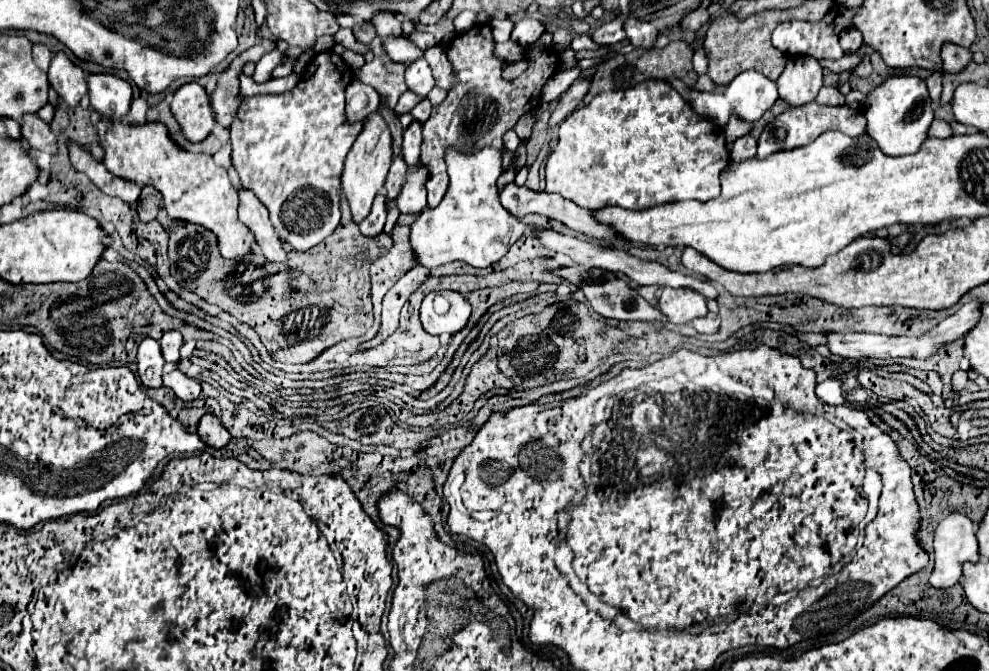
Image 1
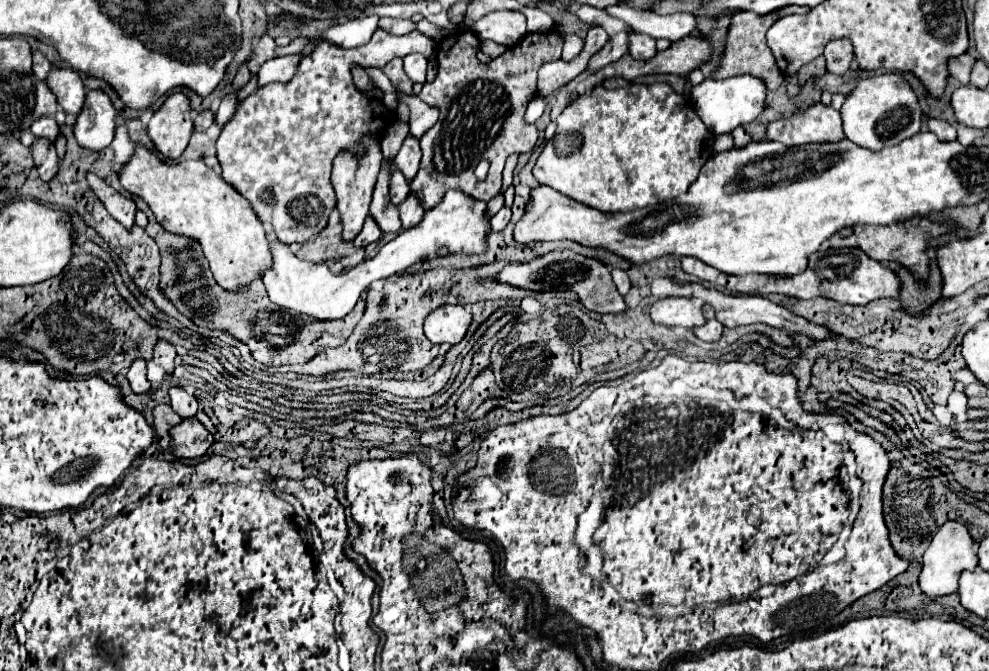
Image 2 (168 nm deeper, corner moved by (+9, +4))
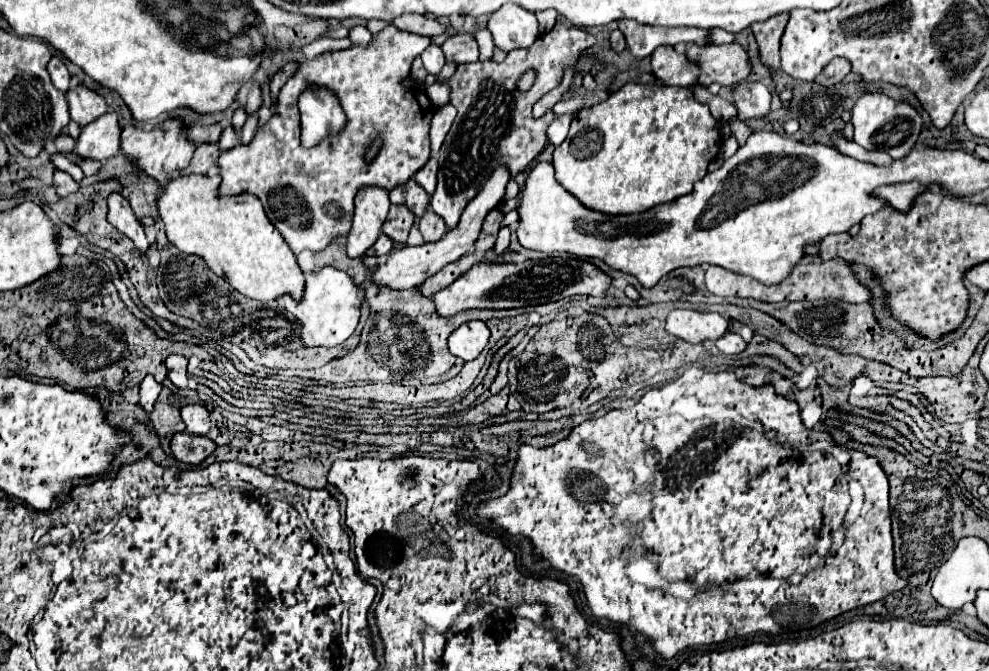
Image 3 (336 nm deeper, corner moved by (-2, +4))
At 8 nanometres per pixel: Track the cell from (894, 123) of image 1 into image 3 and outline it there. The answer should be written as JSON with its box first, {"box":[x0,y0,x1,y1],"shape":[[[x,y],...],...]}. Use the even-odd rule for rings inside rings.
{"box":[851,92,923,158],"shape":[[[867,92],[859,96],[851,110],[851,122],[855,126],[853,140],[861,144],[865,150],[885,150],[891,158],[903,158],[917,142],[923,120],[921,114],[905,100],[895,102],[891,96],[879,92]]]}

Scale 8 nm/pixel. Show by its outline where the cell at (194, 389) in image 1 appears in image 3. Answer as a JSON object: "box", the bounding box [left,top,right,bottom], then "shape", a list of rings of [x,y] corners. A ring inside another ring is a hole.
{"box":[181,404,209,436],"shape":[[[187,404],[181,408],[181,418],[187,424],[187,432],[205,436],[209,430],[209,412],[201,404]]]}

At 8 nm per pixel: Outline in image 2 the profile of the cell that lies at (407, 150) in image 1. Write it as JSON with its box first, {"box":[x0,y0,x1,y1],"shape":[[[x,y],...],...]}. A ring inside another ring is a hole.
{"box":[396,136,422,180],"shape":[[[406,136],[398,156],[396,156],[396,168],[406,176],[406,180],[414,180],[418,168],[420,168],[420,158],[422,158],[422,152],[420,152],[420,144],[416,138],[412,136]]]}

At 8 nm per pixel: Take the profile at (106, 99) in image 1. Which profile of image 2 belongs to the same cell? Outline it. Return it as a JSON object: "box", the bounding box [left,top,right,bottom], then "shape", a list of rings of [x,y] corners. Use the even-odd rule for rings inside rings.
{"box":[74,90,116,150],"shape":[[[92,90],[86,96],[84,108],[76,118],[74,136],[82,148],[104,150],[114,138],[116,110],[102,90]]]}

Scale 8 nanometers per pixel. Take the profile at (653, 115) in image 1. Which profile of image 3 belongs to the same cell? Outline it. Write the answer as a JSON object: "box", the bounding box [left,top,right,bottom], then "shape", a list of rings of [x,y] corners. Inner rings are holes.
{"box":[553,82,721,214],"shape":[[[631,82],[613,92],[605,102],[575,114],[565,142],[553,152],[553,168],[557,182],[583,206],[605,214],[635,214],[689,194],[695,182],[707,174],[707,166],[717,158],[721,144],[721,124],[705,104],[693,98],[689,88]]]}

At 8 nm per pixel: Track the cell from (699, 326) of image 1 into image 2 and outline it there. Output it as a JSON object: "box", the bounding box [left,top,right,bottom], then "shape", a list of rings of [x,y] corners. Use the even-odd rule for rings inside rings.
{"box":[694,320,724,342],"shape":[[[708,320],[704,326],[694,328],[694,334],[704,342],[718,342],[722,338],[724,326],[718,320]]]}

